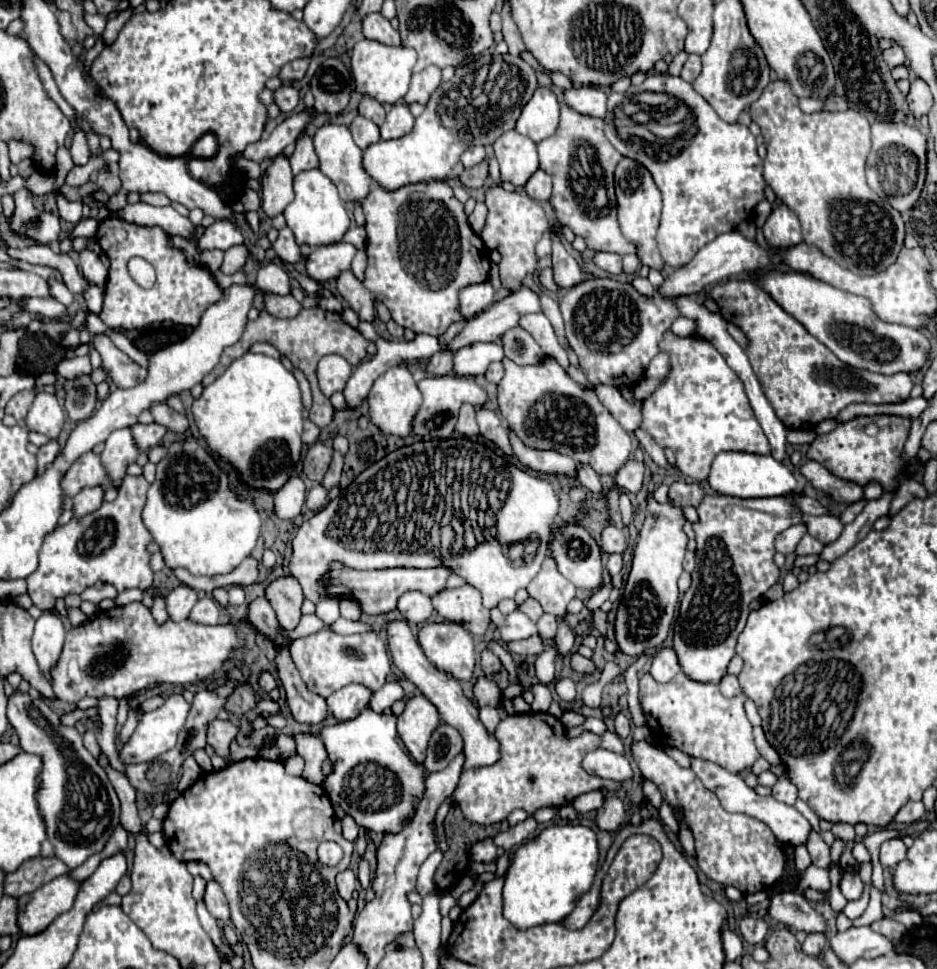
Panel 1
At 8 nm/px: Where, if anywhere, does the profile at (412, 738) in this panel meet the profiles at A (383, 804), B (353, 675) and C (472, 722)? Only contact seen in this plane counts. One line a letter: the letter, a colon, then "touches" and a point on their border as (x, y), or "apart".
A: touches (413, 758)
B: apart
C: touches (432, 703)

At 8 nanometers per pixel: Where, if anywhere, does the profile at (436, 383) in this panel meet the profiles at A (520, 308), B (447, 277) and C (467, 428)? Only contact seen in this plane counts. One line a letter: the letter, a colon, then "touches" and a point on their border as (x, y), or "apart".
A: apart
B: apart
C: touches (458, 414)

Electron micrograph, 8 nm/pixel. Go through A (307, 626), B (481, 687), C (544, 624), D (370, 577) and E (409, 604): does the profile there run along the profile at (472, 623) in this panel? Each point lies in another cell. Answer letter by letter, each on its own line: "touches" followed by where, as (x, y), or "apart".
A: apart
B: apart
C: apart
D: touches (439, 592)
E: touches (433, 606)

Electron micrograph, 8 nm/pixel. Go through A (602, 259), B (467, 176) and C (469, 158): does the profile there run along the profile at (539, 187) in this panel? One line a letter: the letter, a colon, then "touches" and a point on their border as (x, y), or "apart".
A: apart
B: apart
C: apart

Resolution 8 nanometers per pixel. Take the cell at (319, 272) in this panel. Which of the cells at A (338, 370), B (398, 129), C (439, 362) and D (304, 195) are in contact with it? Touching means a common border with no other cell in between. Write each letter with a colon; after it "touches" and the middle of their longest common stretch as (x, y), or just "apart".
A: apart
B: apart
C: apart
D: touches (327, 244)

